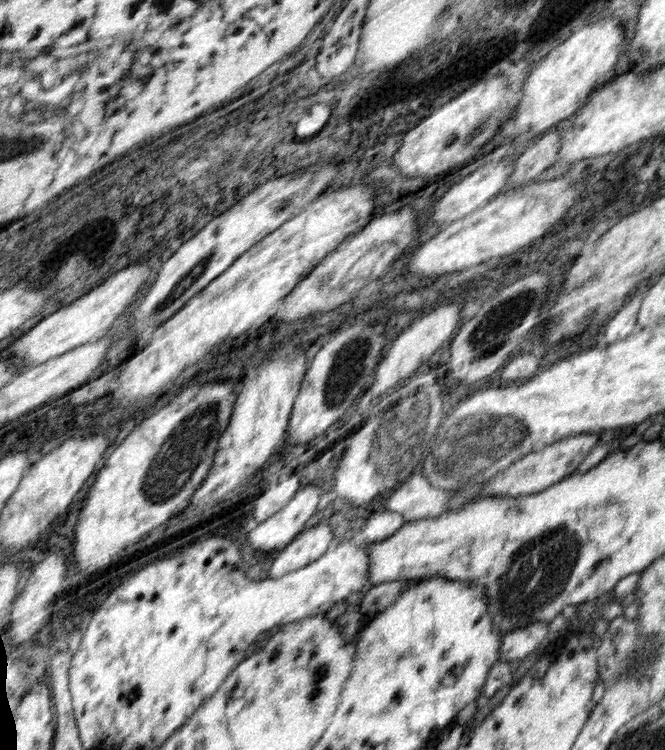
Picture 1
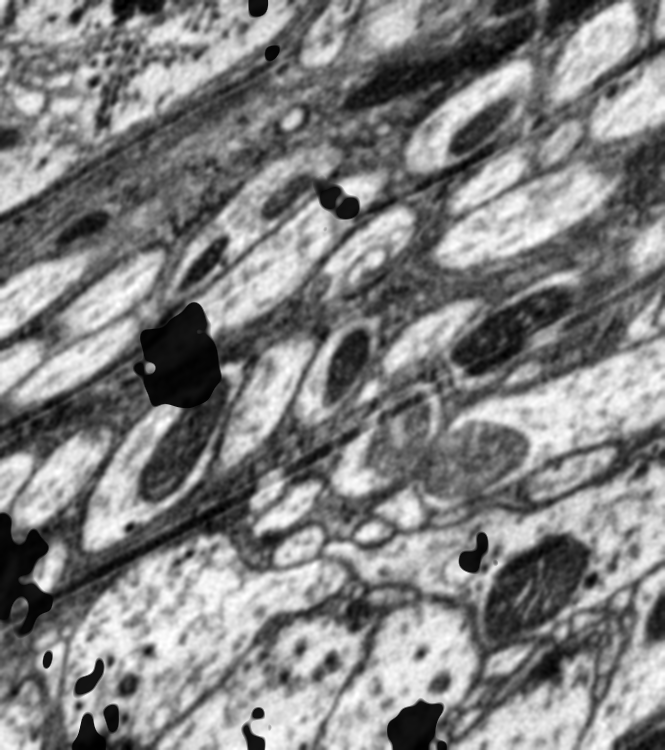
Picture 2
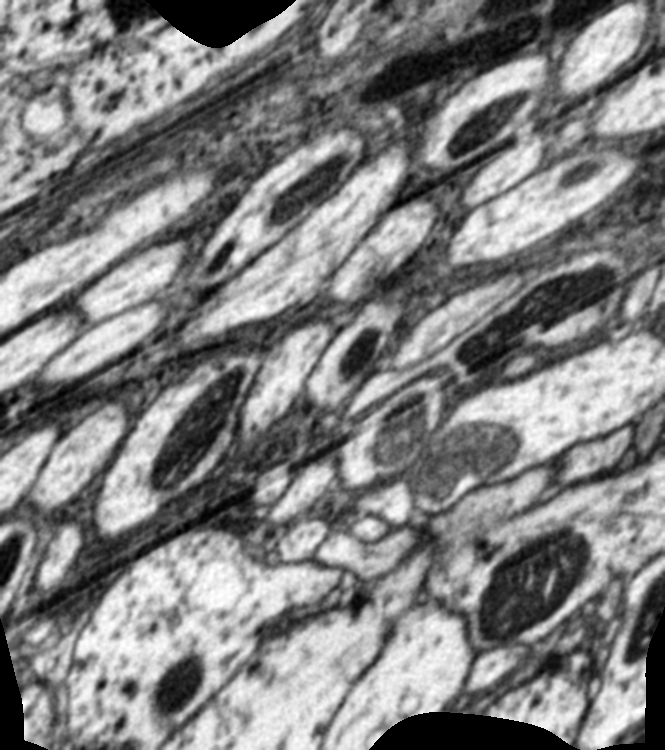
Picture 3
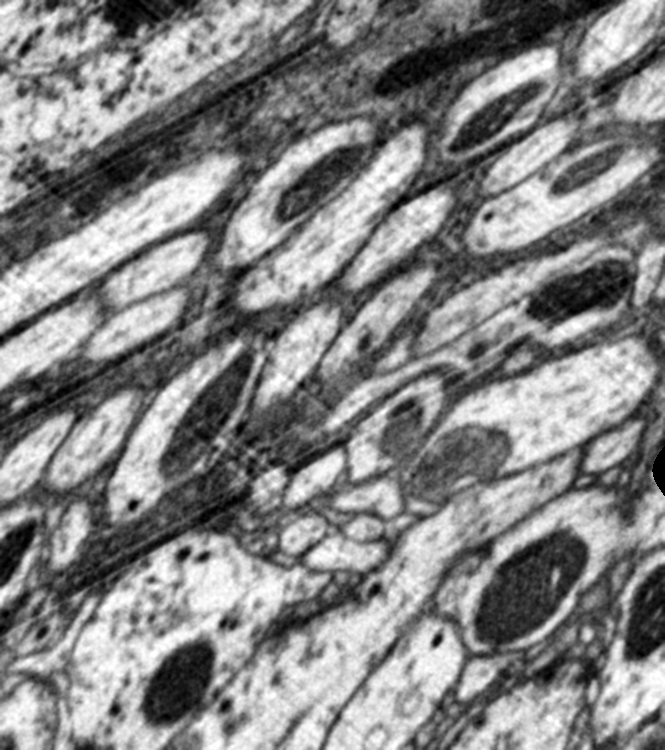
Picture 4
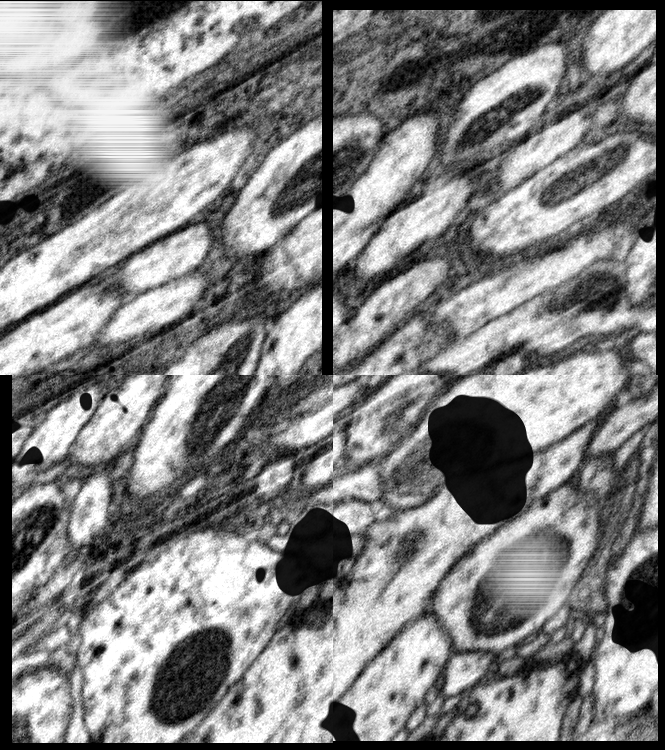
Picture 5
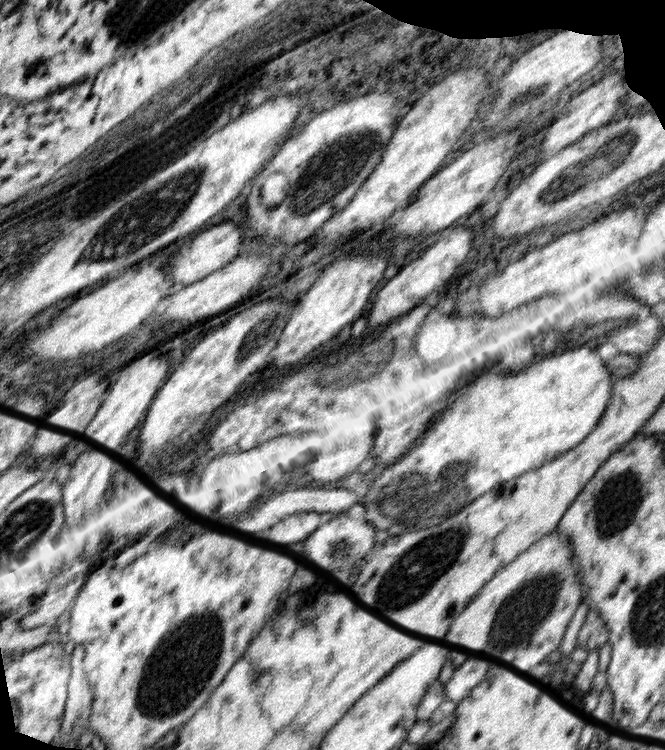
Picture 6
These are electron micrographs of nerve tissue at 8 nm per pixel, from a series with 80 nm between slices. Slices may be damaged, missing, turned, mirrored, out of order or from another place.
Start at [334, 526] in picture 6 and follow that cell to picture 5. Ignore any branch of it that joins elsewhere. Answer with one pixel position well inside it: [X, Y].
[350, 517]

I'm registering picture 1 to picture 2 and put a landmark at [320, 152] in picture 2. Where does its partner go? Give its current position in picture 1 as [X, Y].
[337, 151]

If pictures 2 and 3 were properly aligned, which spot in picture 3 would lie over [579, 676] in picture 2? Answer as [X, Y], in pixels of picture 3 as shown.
[578, 672]

